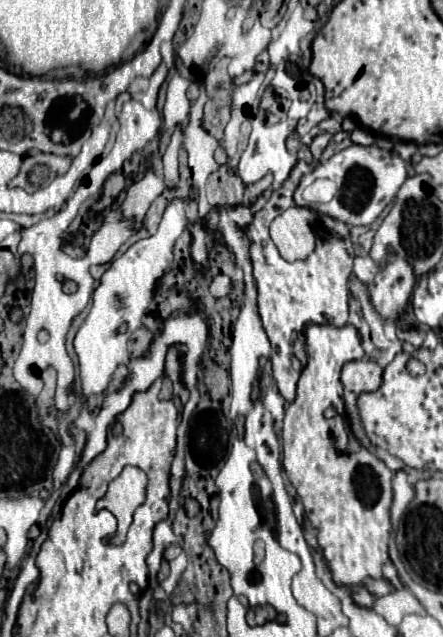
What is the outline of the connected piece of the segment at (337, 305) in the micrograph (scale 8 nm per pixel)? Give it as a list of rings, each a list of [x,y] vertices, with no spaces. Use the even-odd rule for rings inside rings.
[[[299,161],[289,173],[289,179],[279,189],[273,189],[265,207],[257,211],[253,215],[253,221],[245,227],[245,235],[249,239],[249,257],[253,263],[253,275],[259,289],[259,317],[263,321],[263,329],[273,347],[273,353],[271,353],[273,377],[277,381],[279,393],[289,403],[295,399],[295,389],[299,381],[299,371],[295,371],[291,365],[291,347],[293,347],[291,337],[293,333],[303,331],[307,323],[331,323],[335,327],[343,327],[347,323],[347,317],[349,317],[347,281],[353,273],[353,257],[355,257],[353,243],[349,239],[349,229],[345,223],[337,219],[323,221],[321,243],[313,251],[313,255],[309,255],[307,261],[287,263],[279,255],[273,239],[269,237],[269,223],[273,221],[273,217],[277,217],[277,211],[281,211],[283,207],[285,209],[291,207],[293,191],[297,189],[301,177],[309,171],[313,171],[313,165]],[[337,233],[341,233],[343,241],[337,239]]]

